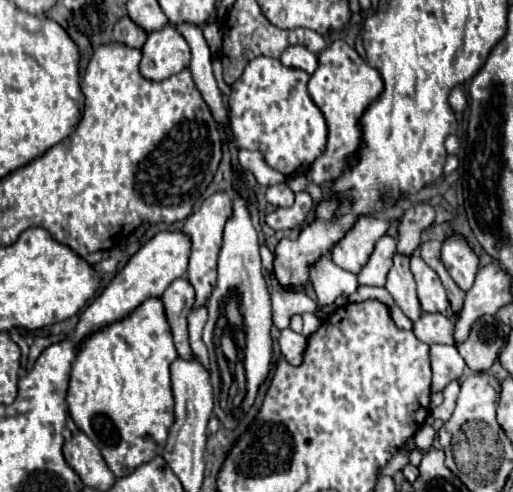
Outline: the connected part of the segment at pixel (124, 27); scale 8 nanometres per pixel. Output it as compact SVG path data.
M123 16L115 28L113 28L113 36L117 42L123 42L127 46L133 46L133 48L141 48L147 40L147 32L143 28L139 28L129 16Z

